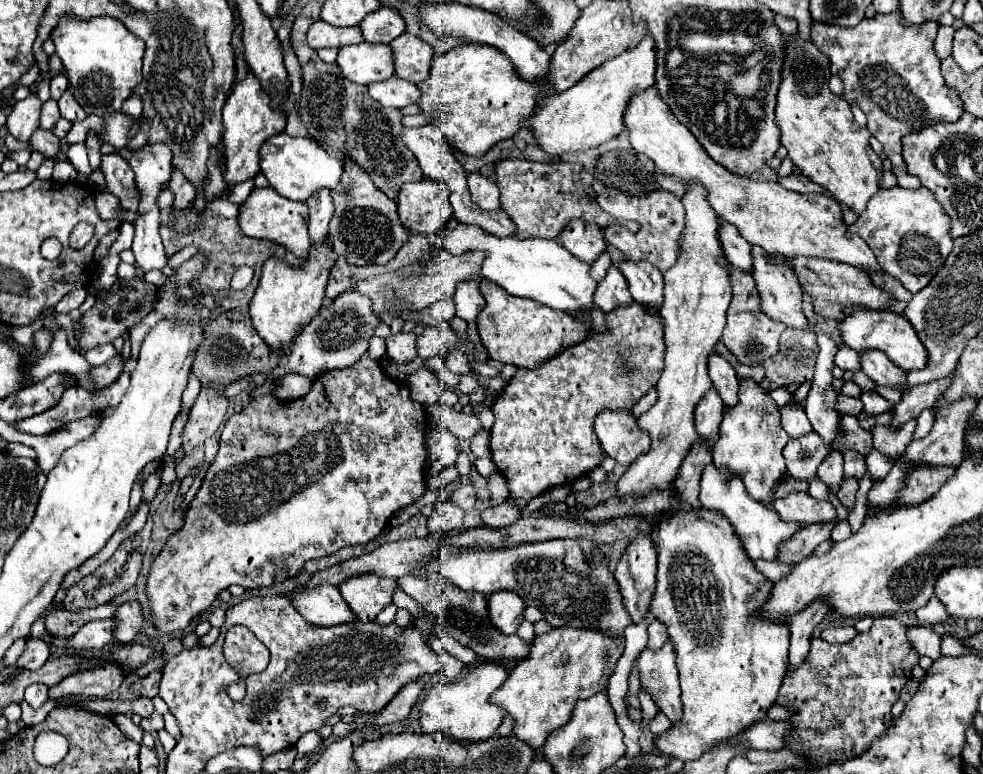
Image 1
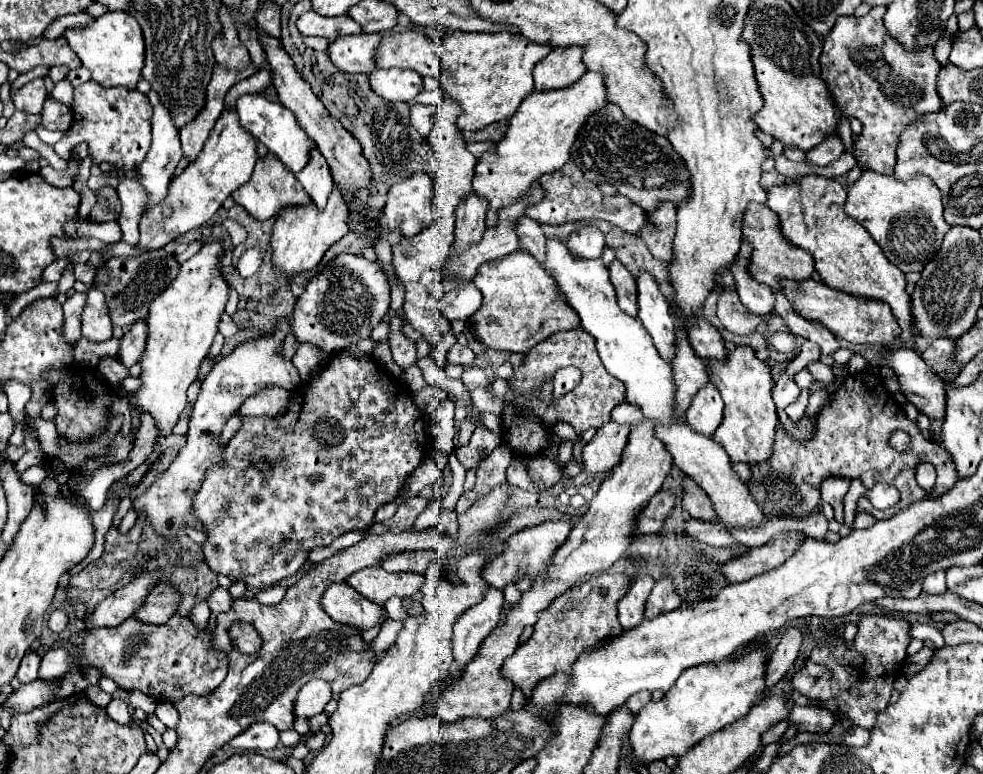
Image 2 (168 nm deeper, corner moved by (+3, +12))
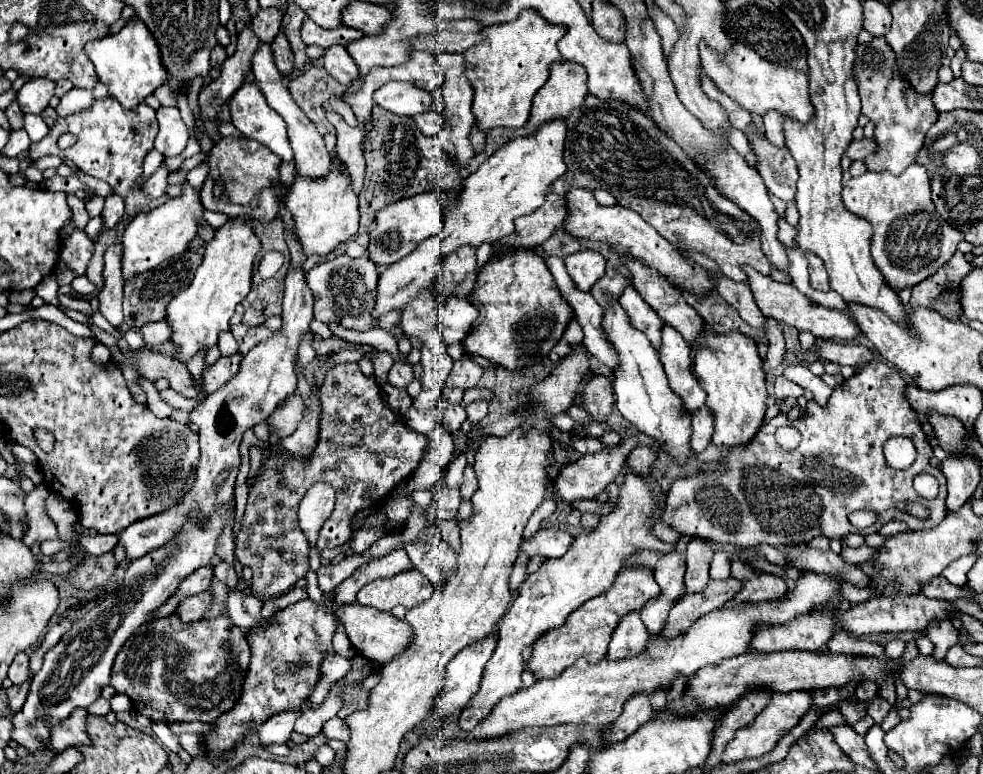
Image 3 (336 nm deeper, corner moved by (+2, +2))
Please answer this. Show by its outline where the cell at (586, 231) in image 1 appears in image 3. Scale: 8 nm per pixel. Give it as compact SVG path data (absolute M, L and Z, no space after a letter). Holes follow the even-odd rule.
M580 250L576 254L566 256L564 262L570 276L574 276L574 284L578 284L578 288L582 288L584 292L588 292L594 282L604 276L606 268L604 256L596 250Z

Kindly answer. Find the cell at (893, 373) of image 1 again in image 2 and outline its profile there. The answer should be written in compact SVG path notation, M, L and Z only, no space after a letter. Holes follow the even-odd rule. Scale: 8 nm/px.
M899 348L899 350L893 350L885 356L885 366L893 368L899 382L901 382L901 392L905 394L905 398L909 402L915 404L915 408L925 414L927 418L931 420L943 420L943 414L945 414L945 382L941 378L937 378L929 366L917 356L913 354L913 350L909 348Z

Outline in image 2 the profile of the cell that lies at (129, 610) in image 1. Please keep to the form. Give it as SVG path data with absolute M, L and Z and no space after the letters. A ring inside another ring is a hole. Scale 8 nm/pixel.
M163 582L151 590L135 618L149 624L165 624L173 614L177 614L179 602L181 594L177 592L177 588L173 588L169 582Z

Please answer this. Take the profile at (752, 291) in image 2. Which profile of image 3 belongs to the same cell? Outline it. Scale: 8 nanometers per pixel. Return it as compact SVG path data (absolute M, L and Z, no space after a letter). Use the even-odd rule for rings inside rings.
M764 316L764 334L768 338L768 354L764 360L764 372L780 366L784 360L784 332L780 330L778 322L770 316Z

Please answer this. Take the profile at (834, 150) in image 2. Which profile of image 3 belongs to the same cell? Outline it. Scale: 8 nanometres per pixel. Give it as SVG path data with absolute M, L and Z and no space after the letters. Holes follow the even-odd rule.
M862 138L862 140L852 140L850 146L846 148L844 156L848 156L850 160L864 160L864 156L868 156L868 152L872 152L876 148L874 140Z

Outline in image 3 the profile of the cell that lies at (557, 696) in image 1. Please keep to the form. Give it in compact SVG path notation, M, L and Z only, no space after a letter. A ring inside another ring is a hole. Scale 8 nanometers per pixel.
M626 566L622 572L618 572L614 584L602 596L596 596L594 600L590 600L590 604L582 604L582 608L576 608L560 628L548 630L534 642L528 670L534 674L536 680L544 680L558 676L578 658L586 658L588 662L598 662L606 658L610 636L618 620L632 610L642 610L642 604L646 604L654 596L658 596L658 584L652 570L646 566Z

